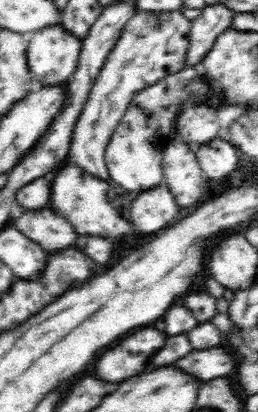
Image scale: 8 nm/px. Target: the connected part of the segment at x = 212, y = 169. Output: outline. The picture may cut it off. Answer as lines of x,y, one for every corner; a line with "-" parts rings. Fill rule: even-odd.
213,139
195,149
195,152
207,181
223,181
237,171
237,148
227,140

